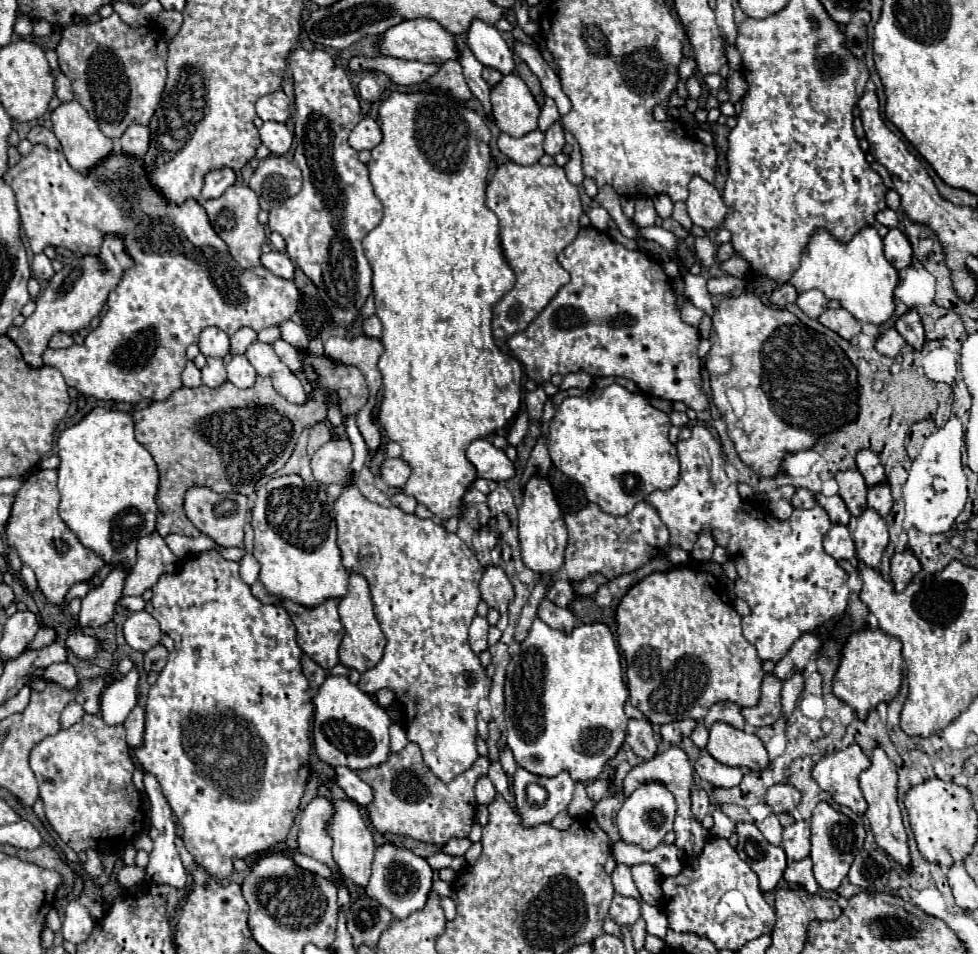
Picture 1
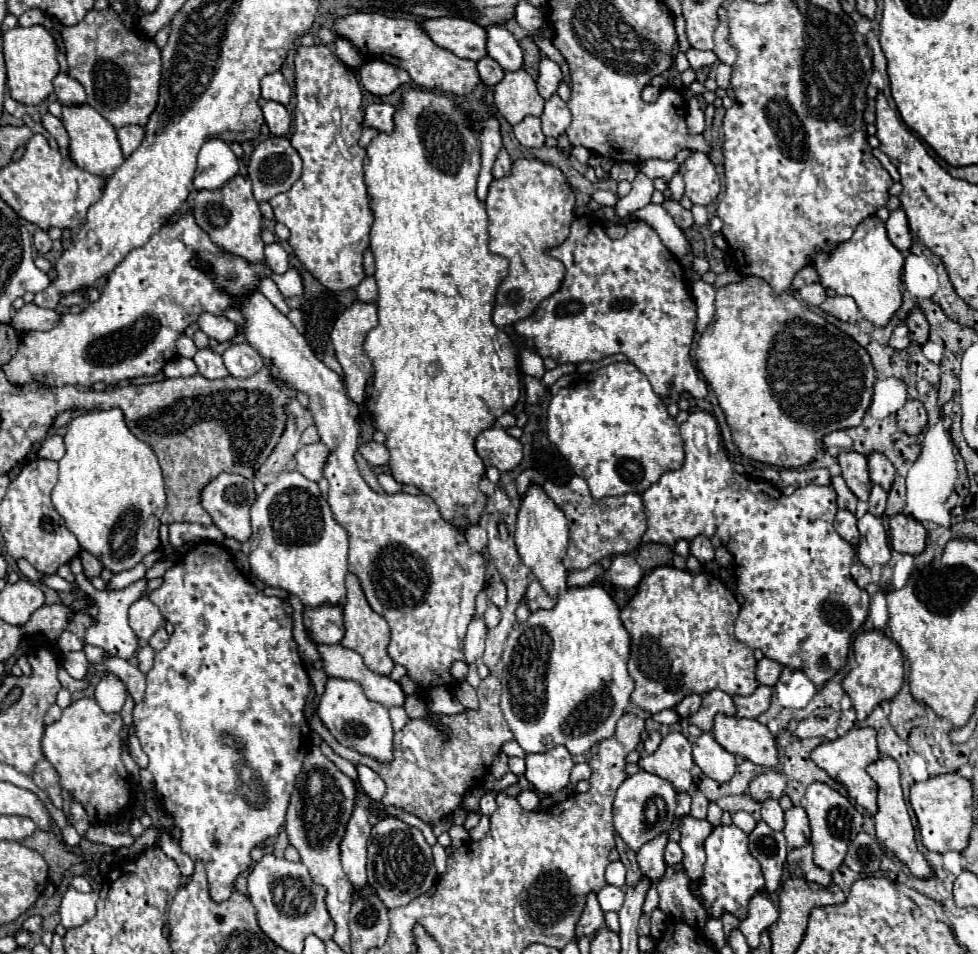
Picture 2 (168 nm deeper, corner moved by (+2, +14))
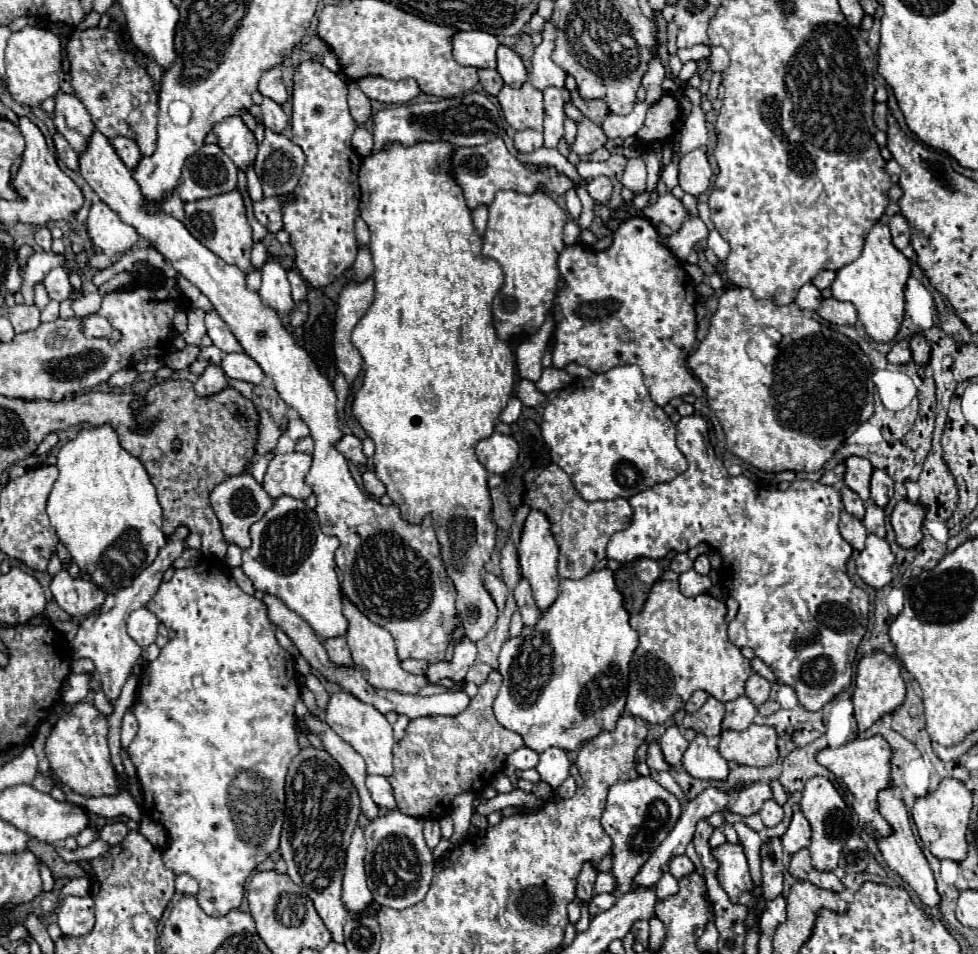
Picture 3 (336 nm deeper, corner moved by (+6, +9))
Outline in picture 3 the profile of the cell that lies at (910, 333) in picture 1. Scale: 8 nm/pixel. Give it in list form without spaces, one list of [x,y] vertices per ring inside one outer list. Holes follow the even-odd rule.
[[[915,333],[911,339],[909,339],[909,345],[911,345],[911,353],[913,353],[913,361],[917,365],[925,365],[929,361],[929,343],[925,341],[925,335],[923,333]]]

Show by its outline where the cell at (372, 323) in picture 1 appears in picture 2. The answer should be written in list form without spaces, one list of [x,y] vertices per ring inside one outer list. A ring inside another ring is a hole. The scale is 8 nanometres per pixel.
[[[365,276],[361,280],[361,284],[357,286],[357,296],[359,296],[359,300],[375,302],[375,298],[377,298],[377,284],[375,284],[373,276]]]

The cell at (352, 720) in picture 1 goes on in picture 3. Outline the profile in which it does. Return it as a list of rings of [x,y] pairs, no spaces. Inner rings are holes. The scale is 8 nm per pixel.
[[[347,691],[333,693],[325,709],[325,723],[365,759],[367,773],[383,775],[383,777],[389,777],[393,773],[393,753],[391,753],[395,745],[393,727],[385,719],[385,715],[381,715],[373,705],[359,701],[355,695]]]

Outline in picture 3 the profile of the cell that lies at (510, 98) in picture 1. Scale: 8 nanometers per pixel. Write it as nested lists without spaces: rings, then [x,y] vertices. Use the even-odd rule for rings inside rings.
[[[529,81],[521,85],[521,89],[503,85],[497,99],[499,99],[499,105],[503,109],[507,123],[515,131],[519,129],[541,131],[543,129],[543,93],[537,91]]]

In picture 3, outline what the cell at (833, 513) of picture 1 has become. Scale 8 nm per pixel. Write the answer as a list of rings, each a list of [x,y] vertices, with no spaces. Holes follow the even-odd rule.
[[[841,487],[841,501],[843,501],[843,507],[847,513],[851,513],[853,517],[857,519],[863,519],[865,515],[865,505],[863,501],[859,499],[857,493],[853,493],[849,487]]]

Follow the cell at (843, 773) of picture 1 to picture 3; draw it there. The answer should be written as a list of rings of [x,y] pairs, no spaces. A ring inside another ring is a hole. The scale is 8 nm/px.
[[[875,735],[875,737],[869,737],[869,739],[855,739],[847,745],[841,745],[841,747],[835,747],[835,749],[827,747],[827,749],[817,753],[817,763],[827,767],[835,777],[839,777],[843,787],[847,787],[847,791],[853,795],[851,805],[853,805],[855,813],[859,815],[859,825],[865,831],[875,833],[875,835],[871,835],[873,839],[881,839],[881,837],[891,833],[889,823],[877,811],[877,791],[889,787],[889,781],[891,781],[889,759],[891,759],[891,747],[881,735]]]

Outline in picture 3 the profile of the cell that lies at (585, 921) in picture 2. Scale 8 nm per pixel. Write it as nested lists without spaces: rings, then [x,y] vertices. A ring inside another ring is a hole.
[[[585,863],[583,869],[581,869],[581,875],[579,875],[579,881],[577,881],[577,901],[581,901],[583,905],[589,905],[589,901],[593,899],[593,885],[595,885],[595,869]]]

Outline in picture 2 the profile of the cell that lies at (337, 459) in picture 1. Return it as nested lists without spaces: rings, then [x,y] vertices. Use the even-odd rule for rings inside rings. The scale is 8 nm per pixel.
[[[321,442],[301,446],[293,456],[295,458],[295,470],[313,482],[319,482],[323,478],[321,468],[325,466],[325,452],[329,452],[329,450]]]

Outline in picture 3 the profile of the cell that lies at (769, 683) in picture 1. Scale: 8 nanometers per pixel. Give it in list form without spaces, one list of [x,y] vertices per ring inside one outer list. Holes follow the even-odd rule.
[[[741,695],[739,699],[725,703],[725,719],[723,719],[721,727],[743,731],[753,723],[755,715],[757,715],[757,707],[753,705],[753,701],[749,701],[749,697]]]

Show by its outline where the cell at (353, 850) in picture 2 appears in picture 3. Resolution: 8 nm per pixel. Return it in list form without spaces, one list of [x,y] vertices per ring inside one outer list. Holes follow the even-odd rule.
[[[357,827],[351,837],[351,845],[347,849],[345,859],[345,875],[343,875],[343,903],[345,909],[353,915],[361,913],[373,899],[367,883],[365,883],[365,869],[363,869],[363,857],[365,857],[365,837],[363,829]]]

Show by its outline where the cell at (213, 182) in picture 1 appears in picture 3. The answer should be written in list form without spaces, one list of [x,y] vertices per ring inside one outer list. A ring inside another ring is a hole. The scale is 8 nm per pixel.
[[[203,145],[185,161],[177,193],[183,201],[215,197],[237,187],[237,167],[219,145]]]

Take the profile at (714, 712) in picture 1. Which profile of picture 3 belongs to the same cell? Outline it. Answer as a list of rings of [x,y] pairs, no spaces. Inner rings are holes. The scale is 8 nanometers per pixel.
[[[709,697],[699,711],[685,715],[683,727],[693,729],[695,733],[703,733],[707,737],[717,737],[721,733],[723,717],[725,717],[725,705],[721,701]]]

